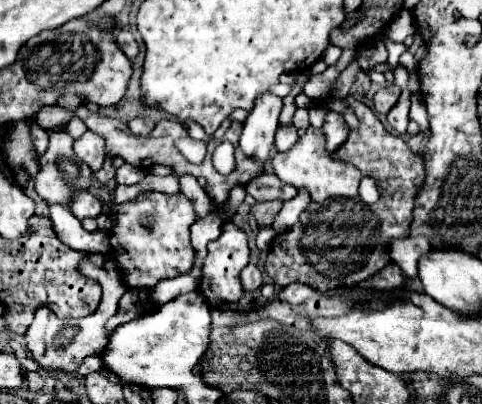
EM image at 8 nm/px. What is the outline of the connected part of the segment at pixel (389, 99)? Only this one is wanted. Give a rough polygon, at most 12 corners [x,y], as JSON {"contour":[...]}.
{"contour":[[395,84],[373,96],[375,112],[387,114],[401,90]]}

